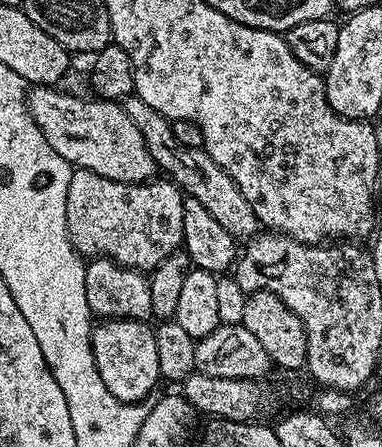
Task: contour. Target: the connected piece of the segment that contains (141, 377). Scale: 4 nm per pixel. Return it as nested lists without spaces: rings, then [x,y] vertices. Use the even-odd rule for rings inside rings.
[[[129,318],[97,321],[92,328],[92,351],[98,376],[102,376],[102,384],[106,384],[110,396],[118,396],[118,400],[143,403],[144,397],[156,385],[161,385],[156,332],[148,322]]]

